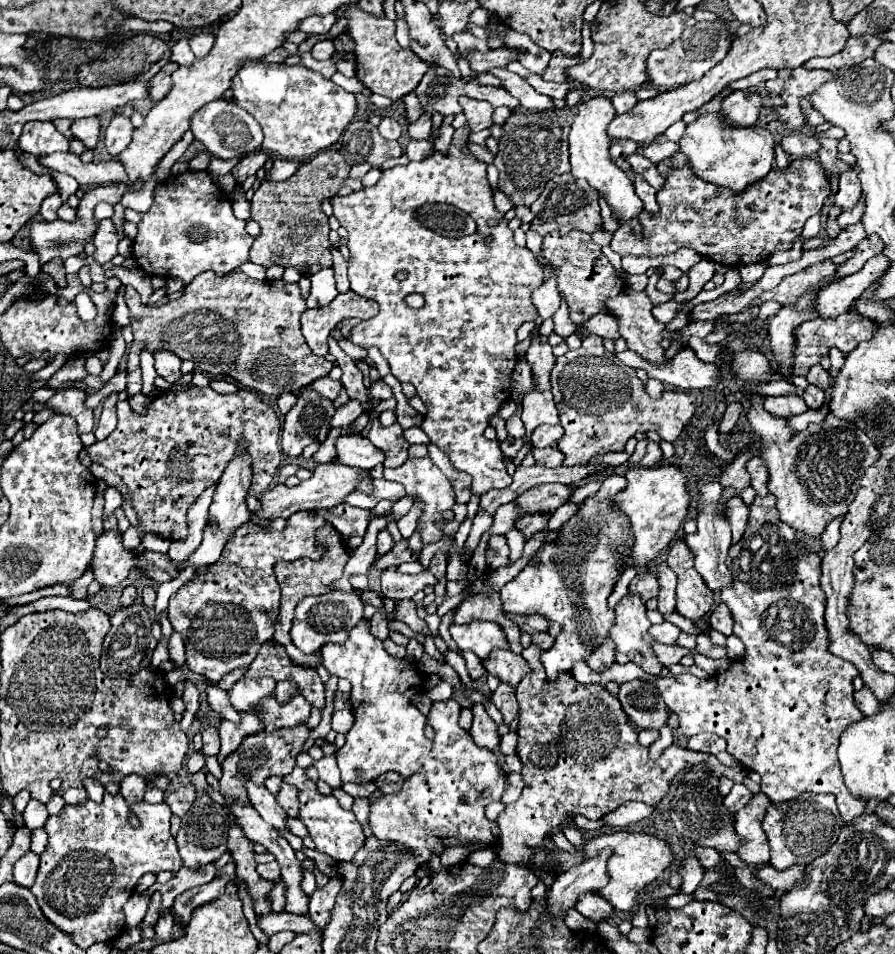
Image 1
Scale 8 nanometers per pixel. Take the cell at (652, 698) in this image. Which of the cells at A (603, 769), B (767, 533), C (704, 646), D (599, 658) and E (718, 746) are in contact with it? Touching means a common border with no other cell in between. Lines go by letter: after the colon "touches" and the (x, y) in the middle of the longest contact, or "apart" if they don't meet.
A: touches (627, 714)
B: touches (653, 684)
C: apart
D: apart
E: apart

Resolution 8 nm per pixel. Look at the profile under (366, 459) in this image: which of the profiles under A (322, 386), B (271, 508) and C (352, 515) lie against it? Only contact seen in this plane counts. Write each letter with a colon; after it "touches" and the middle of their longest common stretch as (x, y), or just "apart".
A: apart
B: touches (348, 466)
C: apart

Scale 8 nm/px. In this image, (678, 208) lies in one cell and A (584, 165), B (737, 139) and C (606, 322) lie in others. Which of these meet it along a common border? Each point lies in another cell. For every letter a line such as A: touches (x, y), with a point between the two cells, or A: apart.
A: touches (631, 225)
B: touches (718, 184)
C: apart

